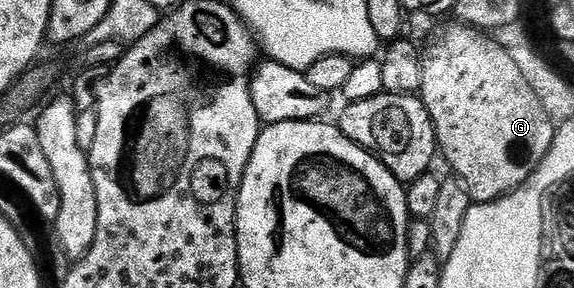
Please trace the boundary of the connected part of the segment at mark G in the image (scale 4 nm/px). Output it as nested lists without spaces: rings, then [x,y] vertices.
[[[461,23],[453,24],[454,25],[440,26],[439,29],[427,39],[426,49],[424,45],[424,48],[421,50],[424,79],[422,80],[420,96],[434,124],[441,156],[446,158],[453,172],[457,174],[457,176],[462,177],[464,183],[468,183],[471,202],[481,203],[483,201],[495,201],[496,198],[502,197],[506,193],[511,193],[514,189],[519,189],[519,187],[538,170],[538,164],[548,155],[554,143],[556,123],[548,115],[548,111],[544,111],[544,103],[540,103],[540,99],[536,99],[536,91],[532,91],[532,87],[528,87],[528,79],[524,79],[524,75],[520,75],[520,67],[516,67],[512,55],[508,55],[508,51],[504,51],[504,47],[500,47],[500,43],[494,40],[493,36],[487,35],[483,30],[476,29],[472,25],[463,25]]]

